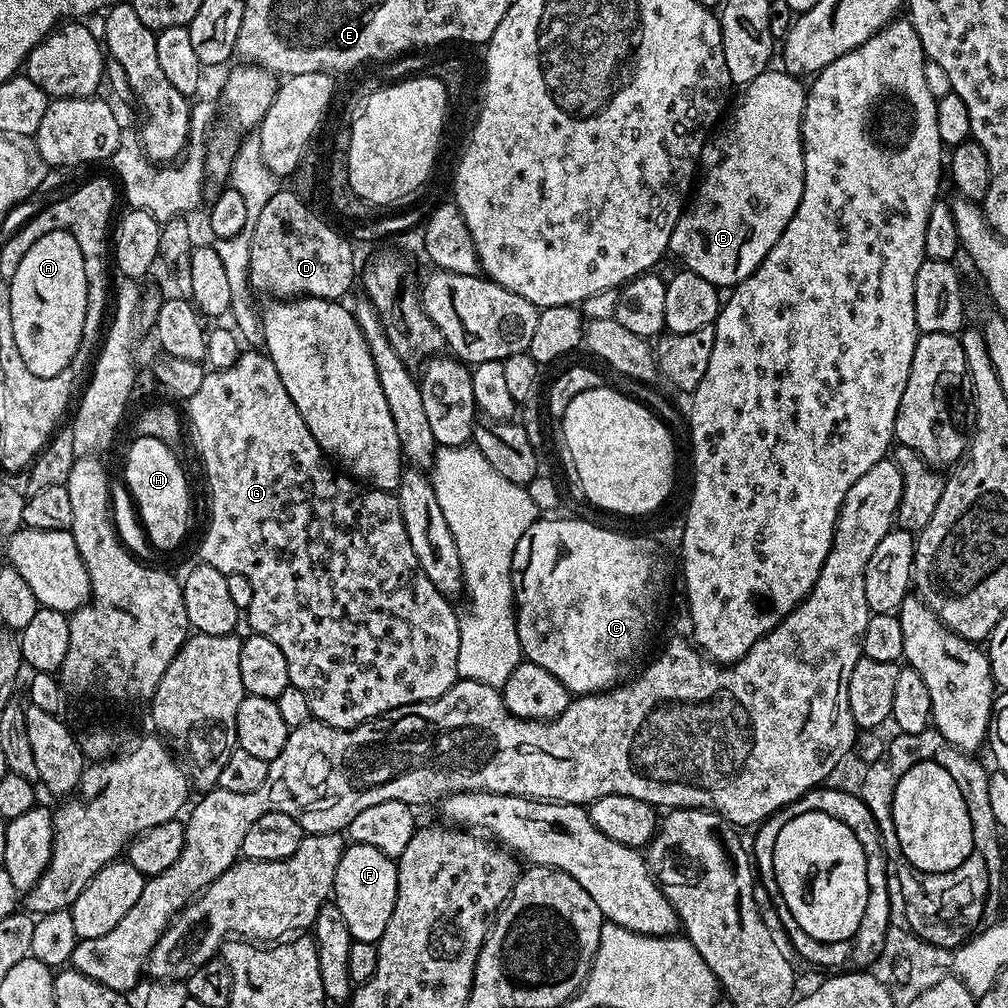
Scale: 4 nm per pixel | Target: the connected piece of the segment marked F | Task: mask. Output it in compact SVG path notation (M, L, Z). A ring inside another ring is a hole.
M349 843L338 862L338 874L334 874L332 896L342 910L342 918L346 918L346 926L350 926L353 940L376 944L386 930L386 922L390 922L390 914L394 914L394 902L398 894L398 874L396 860L382 854L382 850L374 850L374 846Z

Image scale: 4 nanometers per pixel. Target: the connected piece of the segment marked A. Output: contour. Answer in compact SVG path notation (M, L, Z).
M52 232L34 242L18 263L10 283L10 318L14 342L22 362L38 378L54 378L66 366L82 341L87 310L87 282L82 252L70 233Z

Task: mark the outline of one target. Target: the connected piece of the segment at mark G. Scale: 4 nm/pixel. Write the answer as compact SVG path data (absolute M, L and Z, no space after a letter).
M244 350L234 366L205 371L202 386L198 386L198 390L194 390L186 402L186 420L192 423L190 436L196 439L204 472L208 475L208 492L212 495L212 517L208 520L208 533L200 544L199 559L222 573L242 574L248 579L252 587L252 601L246 609L246 624L248 620L252 627L249 629L255 635L270 638L270 642L282 650L286 658L288 683L306 694L306 702L310 702L313 717L331 728L353 728L398 706L437 700L446 694L446 690L450 690L450 686L458 679L456 667L461 621L456 620L455 610L448 605L451 604L449 597L442 595L434 582L422 574L422 566L418 566L418 554L414 554L410 546L399 499L380 488L365 486L351 475L333 467L318 442L314 442L310 426L302 422L298 406L290 402L290 394L286 394L286 386L282 386L282 378L278 378L278 370L272 359L263 351Z

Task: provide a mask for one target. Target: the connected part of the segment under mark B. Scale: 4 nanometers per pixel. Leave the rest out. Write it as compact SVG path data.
M783 70L758 74L754 82L743 85L741 92L744 93L740 101L731 105L718 130L704 141L694 195L681 212L674 226L674 234L670 234L668 247L671 255L676 255L687 271L706 278L706 282L716 287L741 284L750 274L754 274L766 254L770 254L774 242L782 238L782 230L786 230L790 218L794 218L798 202L802 202L804 143L800 137L800 127L806 88L800 83L797 77Z

